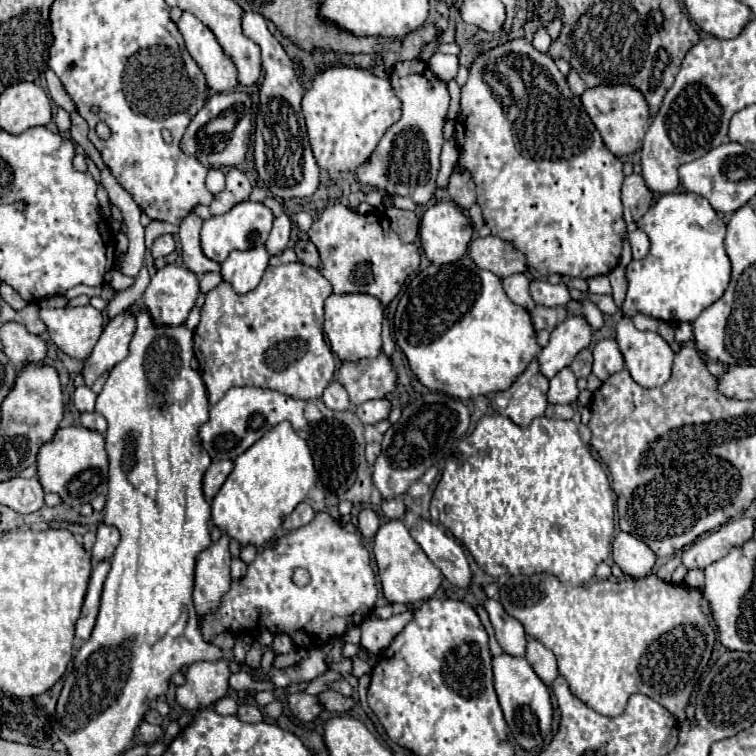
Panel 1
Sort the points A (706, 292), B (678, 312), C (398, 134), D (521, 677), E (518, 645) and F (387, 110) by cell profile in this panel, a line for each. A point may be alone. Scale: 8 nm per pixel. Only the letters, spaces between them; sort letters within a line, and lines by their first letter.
A B
C
D
E
F

